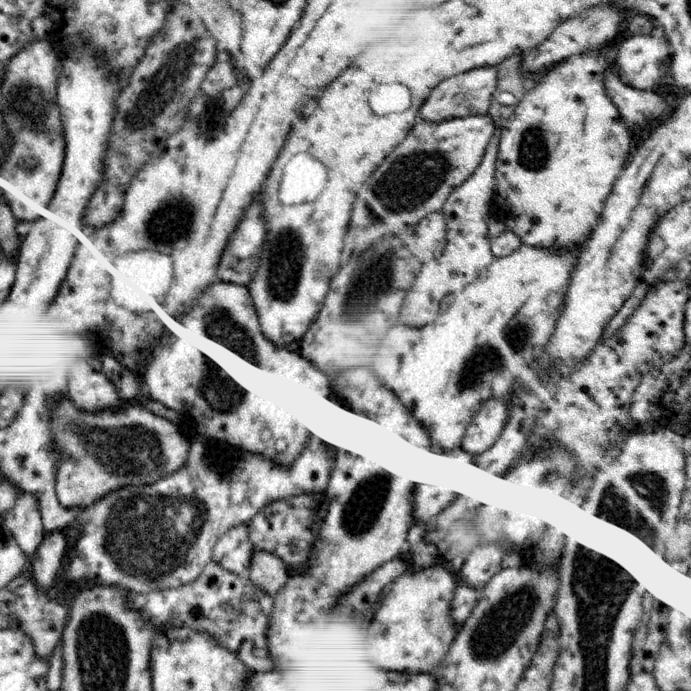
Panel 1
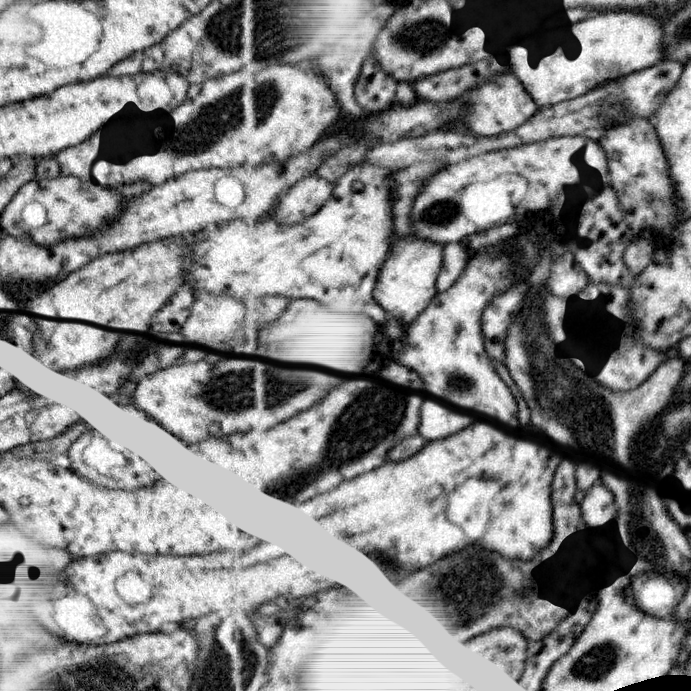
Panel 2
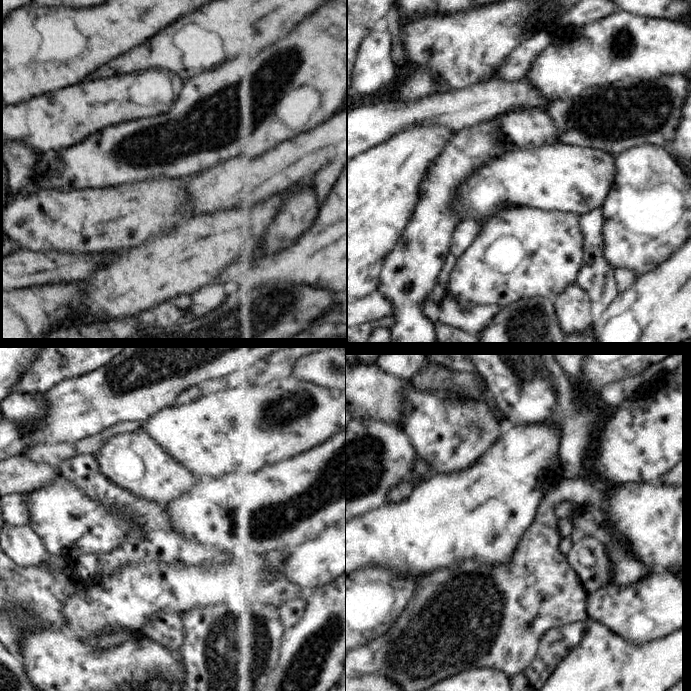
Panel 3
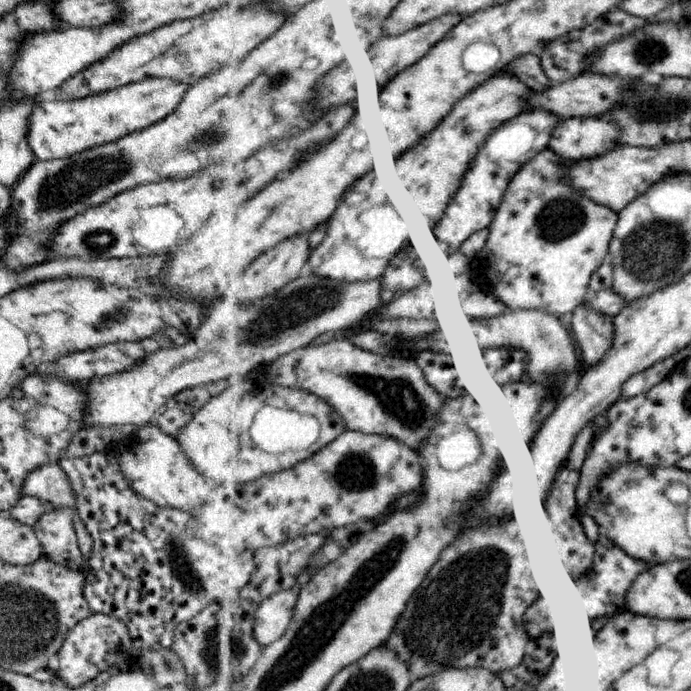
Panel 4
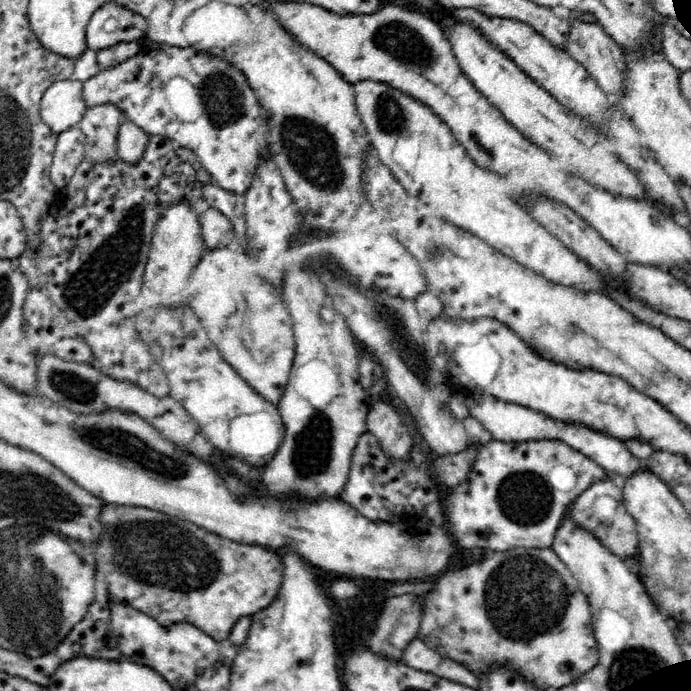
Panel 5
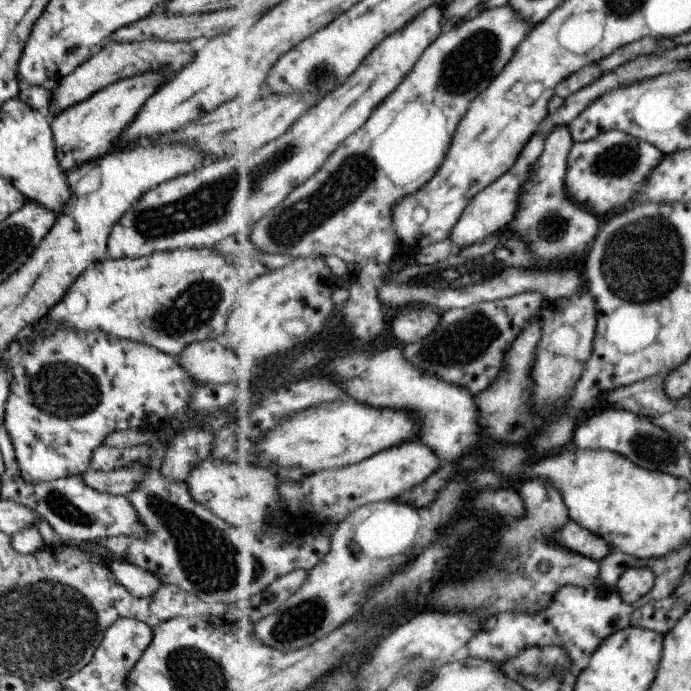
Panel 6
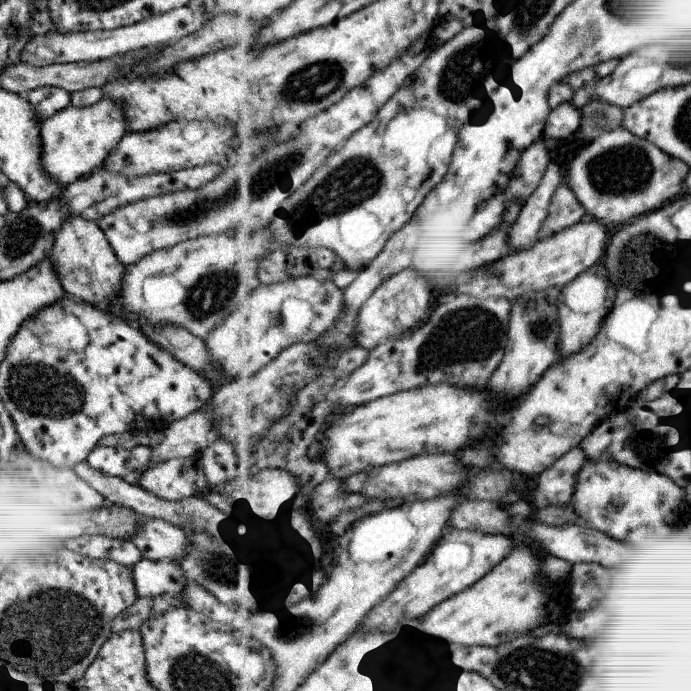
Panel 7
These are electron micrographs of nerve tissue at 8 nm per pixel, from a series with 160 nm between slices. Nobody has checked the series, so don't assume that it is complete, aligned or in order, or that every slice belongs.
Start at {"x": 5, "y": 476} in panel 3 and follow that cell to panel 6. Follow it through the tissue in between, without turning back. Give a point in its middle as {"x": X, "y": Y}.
{"x": 121, "y": 483}

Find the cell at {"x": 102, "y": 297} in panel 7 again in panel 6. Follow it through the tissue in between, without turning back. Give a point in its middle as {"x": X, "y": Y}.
{"x": 19, "y": 142}

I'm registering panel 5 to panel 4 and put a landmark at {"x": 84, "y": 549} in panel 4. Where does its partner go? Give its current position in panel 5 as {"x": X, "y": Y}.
{"x": 78, "y": 175}

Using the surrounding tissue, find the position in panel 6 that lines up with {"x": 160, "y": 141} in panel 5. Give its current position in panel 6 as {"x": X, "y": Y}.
{"x": 93, "y": 456}

